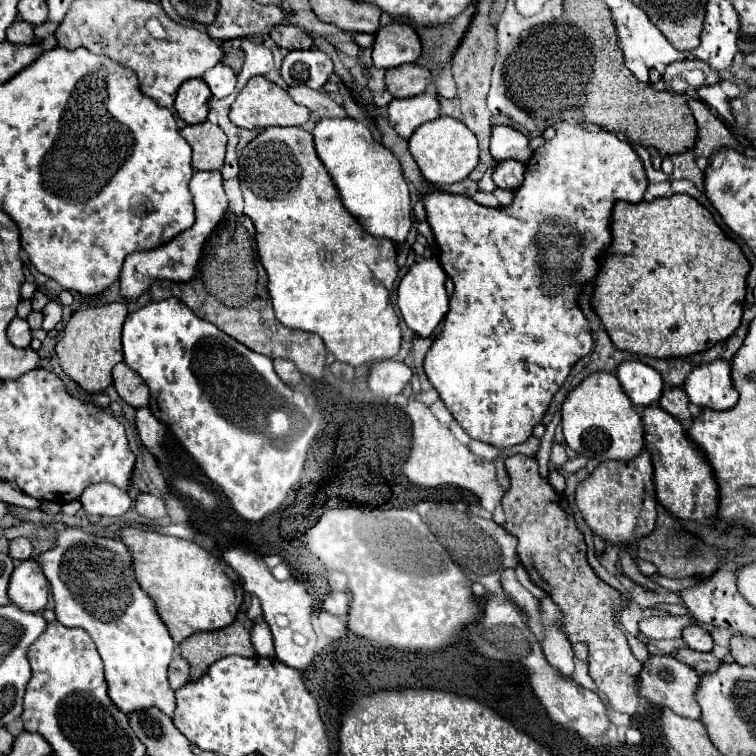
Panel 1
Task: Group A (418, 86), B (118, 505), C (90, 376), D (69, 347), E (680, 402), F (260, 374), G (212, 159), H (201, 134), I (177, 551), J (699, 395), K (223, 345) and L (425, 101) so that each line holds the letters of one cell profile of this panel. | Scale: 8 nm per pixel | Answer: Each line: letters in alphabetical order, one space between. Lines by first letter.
A
B
C D
E
F K
G H
I
J
L

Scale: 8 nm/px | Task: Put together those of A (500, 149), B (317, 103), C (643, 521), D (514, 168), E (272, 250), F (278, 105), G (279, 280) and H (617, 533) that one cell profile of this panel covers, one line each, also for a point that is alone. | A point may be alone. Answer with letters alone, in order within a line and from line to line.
A
B
C H
D
E G
F

